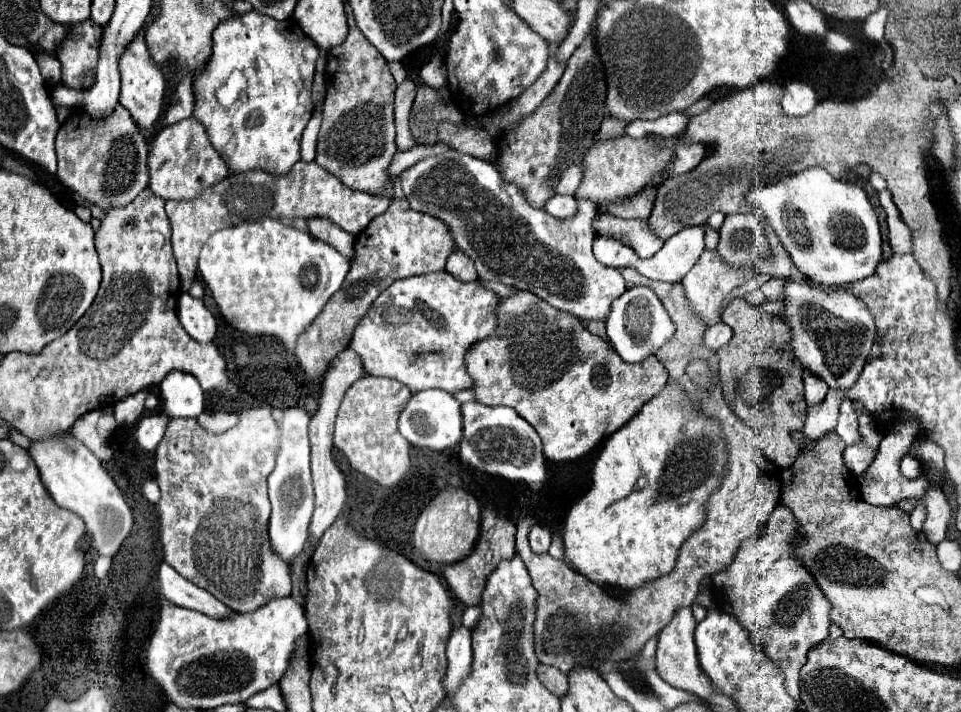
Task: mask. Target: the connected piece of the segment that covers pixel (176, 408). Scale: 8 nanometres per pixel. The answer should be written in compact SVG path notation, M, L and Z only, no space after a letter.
M171 370L159 384L163 412L171 418L197 418L205 408L205 396L195 376Z

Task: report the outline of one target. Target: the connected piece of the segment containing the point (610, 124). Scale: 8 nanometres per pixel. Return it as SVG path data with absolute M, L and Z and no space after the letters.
M605 118L601 130L597 132L595 140L601 140L601 138L615 138L615 136L621 136L625 134L625 124L623 120L617 120L617 118Z

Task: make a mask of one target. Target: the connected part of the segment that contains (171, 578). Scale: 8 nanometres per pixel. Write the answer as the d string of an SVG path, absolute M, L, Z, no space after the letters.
M163 562L159 568L159 582L161 582L161 594L169 602L173 602L181 608L191 608L191 610L203 612L211 618L227 618L233 614L231 608L227 608L223 602L219 602L207 590L185 580L167 562Z

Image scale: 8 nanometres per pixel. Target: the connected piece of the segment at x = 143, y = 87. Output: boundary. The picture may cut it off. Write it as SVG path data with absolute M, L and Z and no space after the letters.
M153 14L147 16L143 28L135 34L133 42L127 44L123 54L119 56L119 74L121 74L121 96L119 102L123 104L125 110L129 110L131 118L135 124L143 130L149 130L153 122L159 118L161 108L163 108L163 96L165 96L165 86L167 78L163 74L163 68L155 64L155 58L151 58L151 50L145 46L145 28L153 22Z

